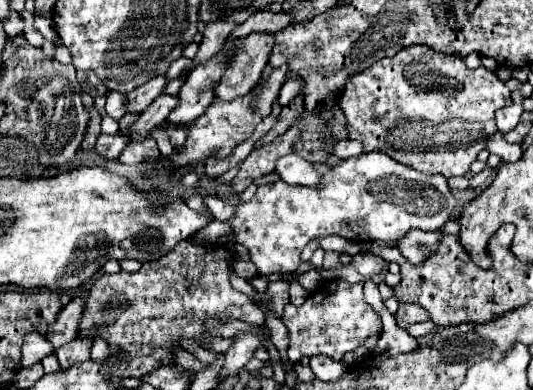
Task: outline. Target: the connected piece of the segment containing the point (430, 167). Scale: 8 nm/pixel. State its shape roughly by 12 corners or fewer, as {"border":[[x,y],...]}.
{"border":[[410,45],[350,77],[350,139],[466,175],[510,89]]}

